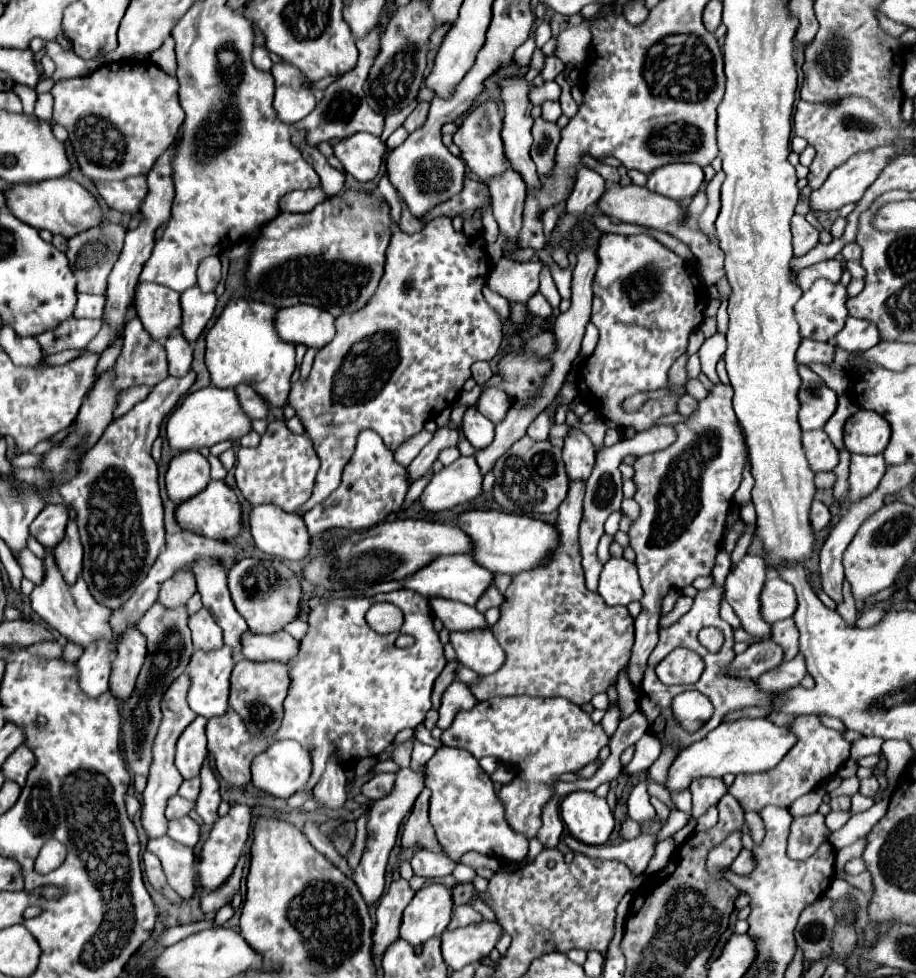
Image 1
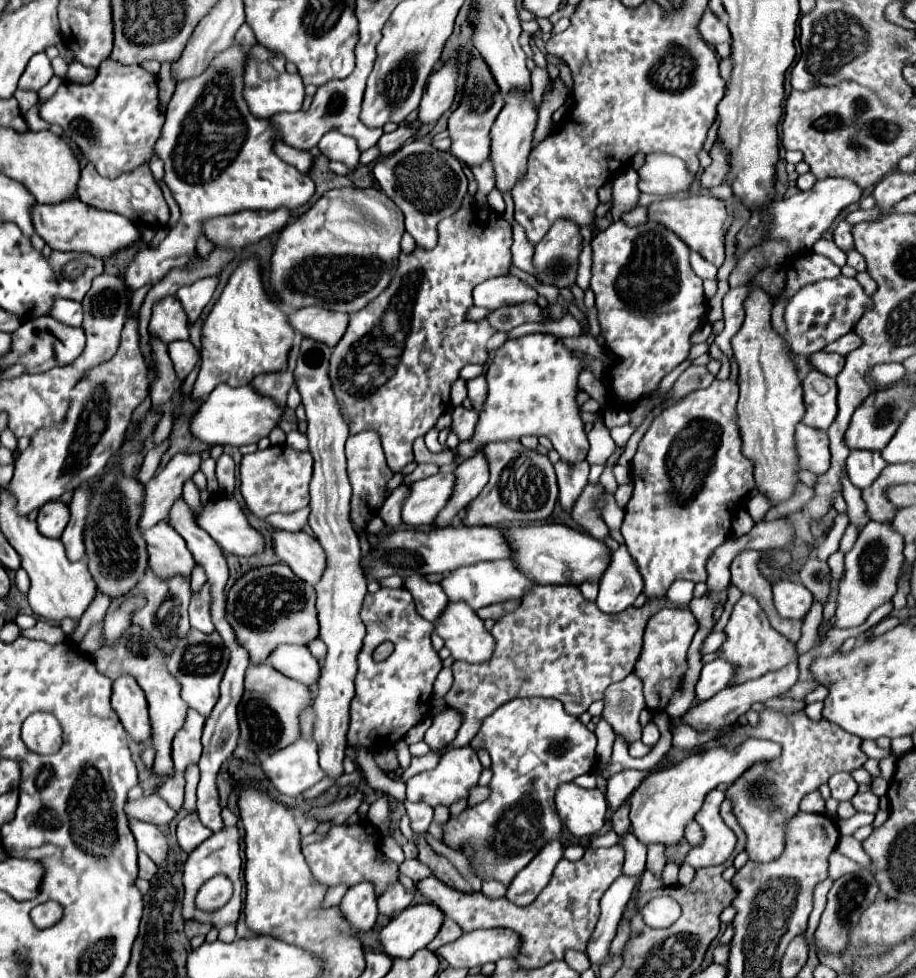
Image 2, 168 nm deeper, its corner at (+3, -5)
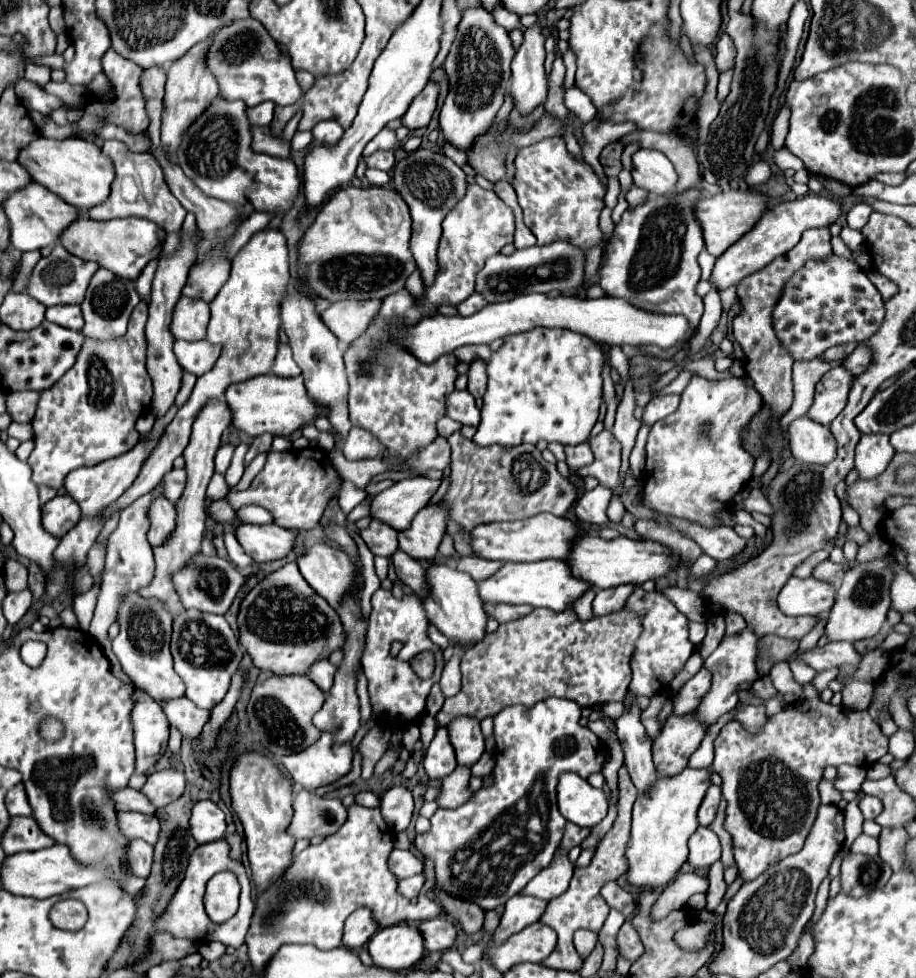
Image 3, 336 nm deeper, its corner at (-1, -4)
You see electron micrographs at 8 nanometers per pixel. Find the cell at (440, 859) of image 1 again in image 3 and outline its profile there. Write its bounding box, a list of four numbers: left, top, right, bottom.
[389,849,423,879]

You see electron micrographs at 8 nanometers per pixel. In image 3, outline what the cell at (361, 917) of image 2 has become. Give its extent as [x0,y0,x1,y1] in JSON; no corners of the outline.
[343,907,377,949]

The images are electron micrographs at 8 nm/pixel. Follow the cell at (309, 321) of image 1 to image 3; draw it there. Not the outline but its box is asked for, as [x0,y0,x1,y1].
[321,299,381,345]

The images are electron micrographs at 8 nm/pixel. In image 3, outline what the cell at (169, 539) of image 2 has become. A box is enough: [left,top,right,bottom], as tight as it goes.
[147,495,175,547]

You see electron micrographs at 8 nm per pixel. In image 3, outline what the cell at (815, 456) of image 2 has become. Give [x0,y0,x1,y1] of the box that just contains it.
[789,415,837,465]

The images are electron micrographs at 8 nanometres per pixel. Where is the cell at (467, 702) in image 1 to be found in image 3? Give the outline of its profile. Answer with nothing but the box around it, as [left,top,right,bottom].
[423,727,457,779]

